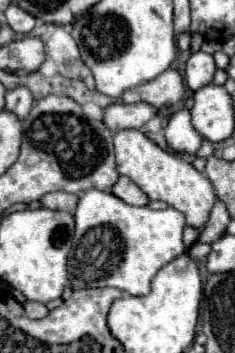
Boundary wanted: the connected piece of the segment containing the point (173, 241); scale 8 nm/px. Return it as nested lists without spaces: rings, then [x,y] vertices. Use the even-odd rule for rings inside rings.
[[[85,191],[75,209],[75,251],[71,251],[67,261],[71,287],[79,283],[81,289],[117,287],[129,295],[147,295],[151,289],[151,279],[157,275],[157,271],[165,263],[185,253],[183,229],[185,215],[173,207],[153,211],[149,207],[127,205],[107,191]],[[73,267],[75,271],[81,271],[75,277]]]

